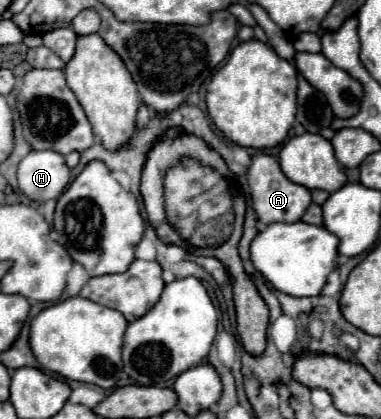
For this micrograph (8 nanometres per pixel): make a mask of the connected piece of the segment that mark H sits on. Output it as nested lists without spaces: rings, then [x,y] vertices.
[[[30,151],[18,165],[18,189],[32,201],[56,199],[68,183],[70,169],[56,151]]]

